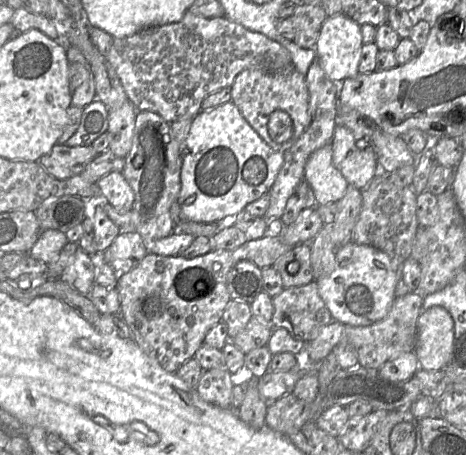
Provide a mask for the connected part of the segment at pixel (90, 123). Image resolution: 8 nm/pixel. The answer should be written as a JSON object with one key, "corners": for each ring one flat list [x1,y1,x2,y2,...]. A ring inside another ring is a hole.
{"corners":[[96,97,83,108,77,130,64,144,69,147,91,145,108,130,108,114,109,109]]}

